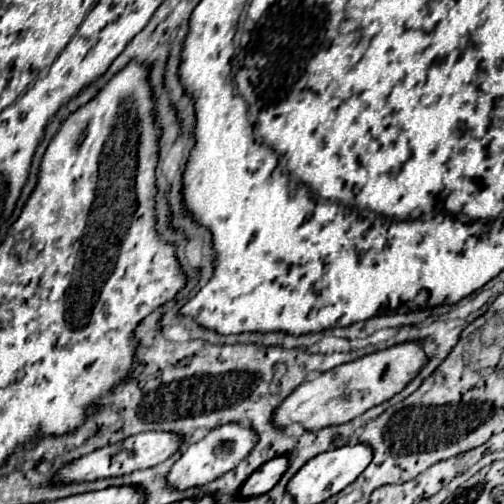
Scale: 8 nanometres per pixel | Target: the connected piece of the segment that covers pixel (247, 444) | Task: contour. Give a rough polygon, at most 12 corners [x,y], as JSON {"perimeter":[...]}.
{"perimeter":[[232,422],[182,450],[174,488],[212,482],[256,446],[254,428]]}

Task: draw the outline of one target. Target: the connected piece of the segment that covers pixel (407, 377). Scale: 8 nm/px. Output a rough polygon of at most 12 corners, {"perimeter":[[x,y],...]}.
{"perimeter":[[422,340],[366,354],[300,384],[278,426],[344,424],[402,392]]}

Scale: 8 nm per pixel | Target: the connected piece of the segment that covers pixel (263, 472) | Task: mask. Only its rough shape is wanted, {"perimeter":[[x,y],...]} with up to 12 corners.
{"perimeter":[[288,456],[272,458],[244,482],[240,496],[272,490],[288,468]]}

